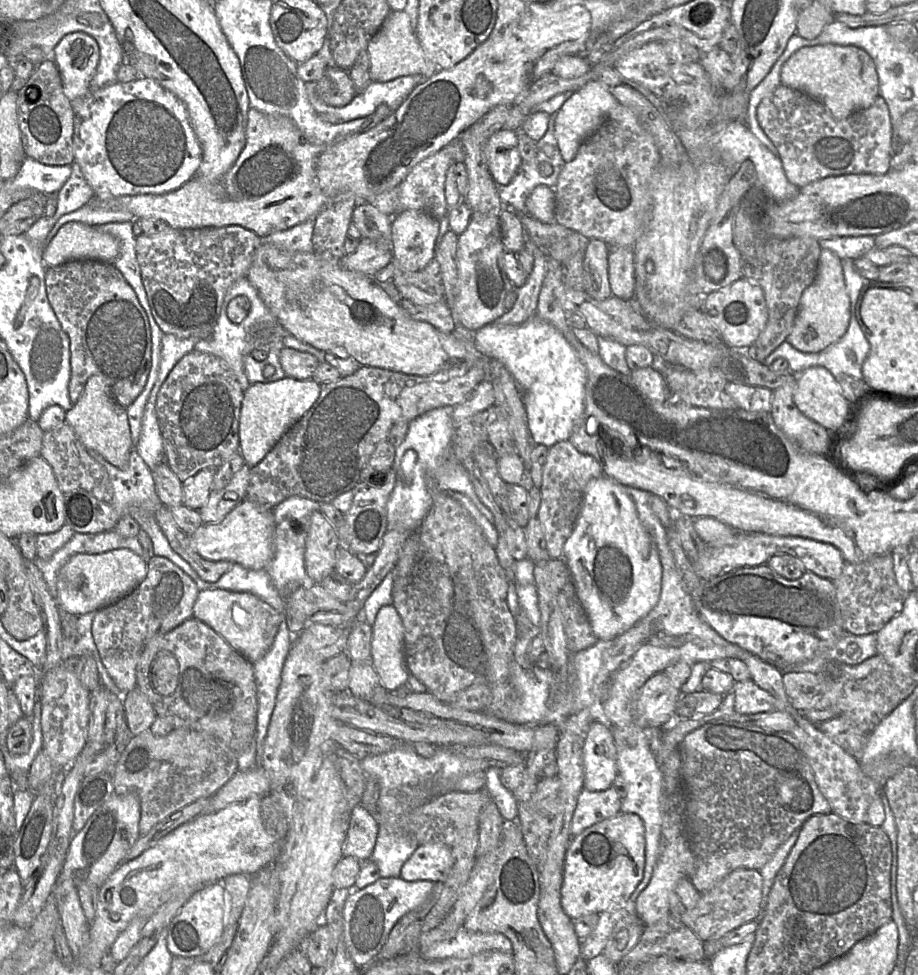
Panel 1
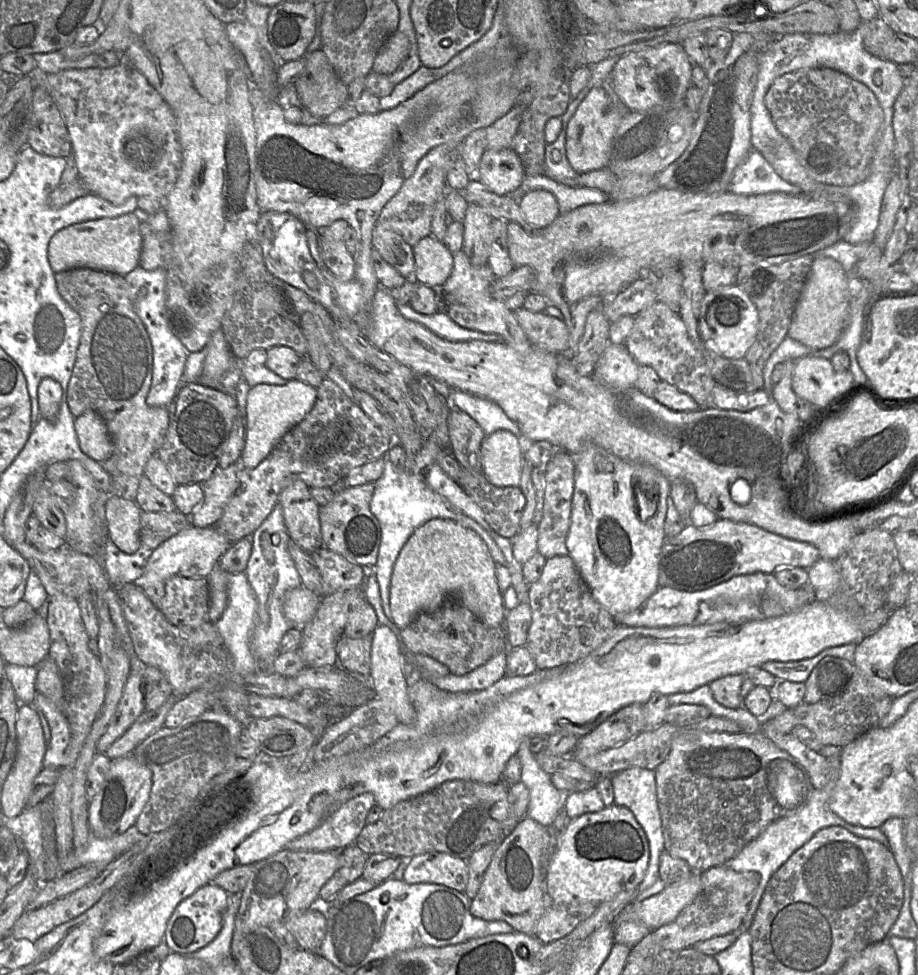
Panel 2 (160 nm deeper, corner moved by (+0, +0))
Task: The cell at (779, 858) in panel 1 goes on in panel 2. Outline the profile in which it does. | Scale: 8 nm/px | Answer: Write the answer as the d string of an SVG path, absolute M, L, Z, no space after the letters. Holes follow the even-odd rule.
M840 754L838 756L831 756L827 759L829 762L828 782L825 784L824 788L815 789L809 802L798 813L793 816L781 818L770 824L759 837L745 846L736 857L723 864L737 872L754 871L760 875L758 887L742 922L743 930L750 929L755 913L772 875L796 850L806 844L820 829L829 826L841 826L860 838L875 840L889 847L888 838L880 828L867 828L849 824L830 810L829 798L840 775Z

